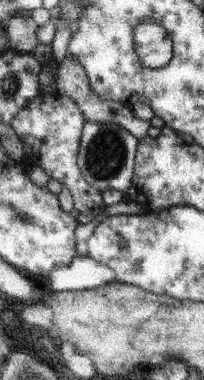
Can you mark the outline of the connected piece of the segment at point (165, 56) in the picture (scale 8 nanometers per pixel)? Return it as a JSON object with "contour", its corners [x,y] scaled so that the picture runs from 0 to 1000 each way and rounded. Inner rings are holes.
{"contour":[[[716,47],[652,82],[667,137],[696,168],[730,182],[794,182],[828,174],[848,153],[848,105],[828,84],[755,50]]]}

